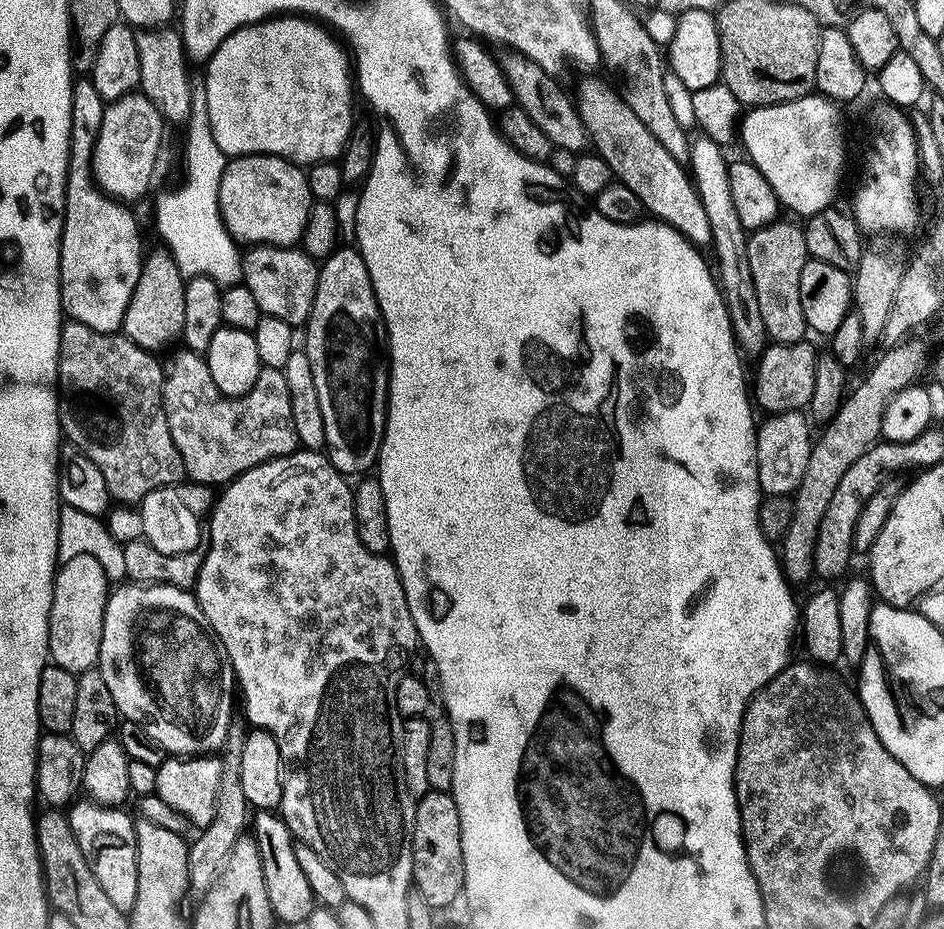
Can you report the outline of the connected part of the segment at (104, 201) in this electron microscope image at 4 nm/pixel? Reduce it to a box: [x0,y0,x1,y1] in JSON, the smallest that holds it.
[60,78,146,336]

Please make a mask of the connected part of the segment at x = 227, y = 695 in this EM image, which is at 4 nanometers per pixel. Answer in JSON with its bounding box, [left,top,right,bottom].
[98,584,236,758]

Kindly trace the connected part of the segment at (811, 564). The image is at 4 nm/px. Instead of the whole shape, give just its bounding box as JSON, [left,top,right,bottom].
[778,341,928,586]

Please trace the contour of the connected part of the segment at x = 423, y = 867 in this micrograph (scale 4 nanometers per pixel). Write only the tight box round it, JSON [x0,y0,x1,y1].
[412,791,464,910]

